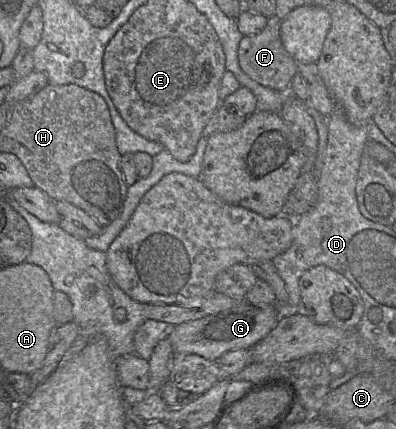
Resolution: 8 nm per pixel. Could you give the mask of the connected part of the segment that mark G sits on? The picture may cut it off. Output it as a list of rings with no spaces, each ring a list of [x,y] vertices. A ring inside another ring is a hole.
[[[244,301],[215,315],[173,326],[167,337],[175,355],[196,354],[216,361],[228,351],[251,349],[275,327],[279,318],[280,310],[277,304],[256,307]]]

